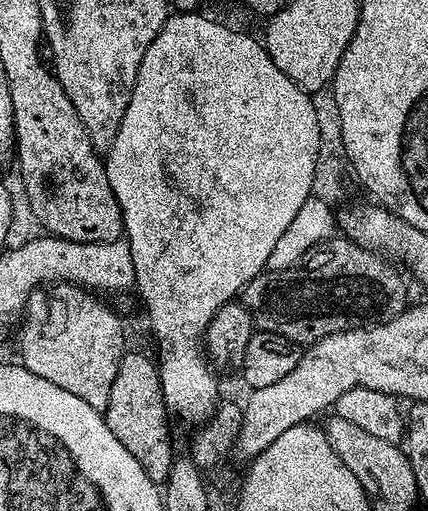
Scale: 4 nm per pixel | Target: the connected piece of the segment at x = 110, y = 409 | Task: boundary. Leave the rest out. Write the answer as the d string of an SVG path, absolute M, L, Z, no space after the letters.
M124 352L121 363L117 367L117 379L113 379L113 387L109 391L109 403L105 410L107 426L117 439L121 439L121 447L145 467L145 475L156 483L166 482L171 474L171 464L177 459L177 453L171 446L172 418L167 411L163 398L163 388L159 382L159 366L143 353Z

